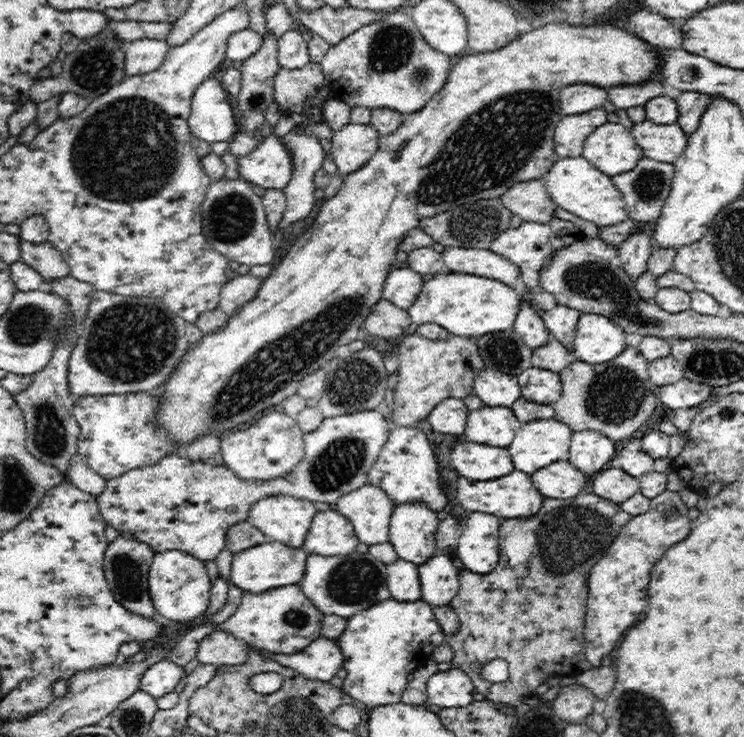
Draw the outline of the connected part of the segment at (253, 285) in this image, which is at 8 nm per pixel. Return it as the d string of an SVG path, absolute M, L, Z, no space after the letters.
M251 274L239 275L221 290L219 307L231 317L241 306L252 300L260 290L263 280Z

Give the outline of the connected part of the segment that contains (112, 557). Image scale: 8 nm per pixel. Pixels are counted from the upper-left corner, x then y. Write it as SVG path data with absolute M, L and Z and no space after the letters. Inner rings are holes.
M118 534L116 540L109 543L103 559L104 572L110 588L113 590L114 598L126 610L146 619L154 619L157 615L148 590L148 570L150 570L155 554L156 552L150 549L150 546L138 541L138 538L131 534Z

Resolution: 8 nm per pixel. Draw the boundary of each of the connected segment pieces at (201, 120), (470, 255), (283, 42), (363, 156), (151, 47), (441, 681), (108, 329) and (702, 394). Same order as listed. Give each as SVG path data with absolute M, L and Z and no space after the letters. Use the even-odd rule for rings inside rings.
M215 78L204 80L196 88L187 120L191 135L208 143L229 143L236 136L238 119L232 113L227 96Z
M445 247L442 258L447 272L478 275L505 283L512 289L521 276L516 263L490 249Z
M290 30L278 39L277 60L279 67L287 70L300 69L311 62L306 40L300 32Z
M350 122L337 131L327 149L338 167L337 174L345 176L362 168L373 157L380 136L370 123Z
M144 38L127 45L125 76L138 76L158 70L171 46L164 40Z
M462 670L437 671L428 678L427 700L441 708L462 708L474 702L473 680Z
M94 290L68 364L68 389L73 398L144 392L158 388L173 373L192 345L186 336L185 323L182 317L158 299L122 296Z
M682 377L678 382L658 388L660 402L672 411L709 403L714 386Z

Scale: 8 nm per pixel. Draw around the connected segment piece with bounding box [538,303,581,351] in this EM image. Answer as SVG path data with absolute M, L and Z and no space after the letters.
M557 303L552 310L541 310L538 314L545 322L552 338L561 342L572 351L572 344L581 312L568 306Z

